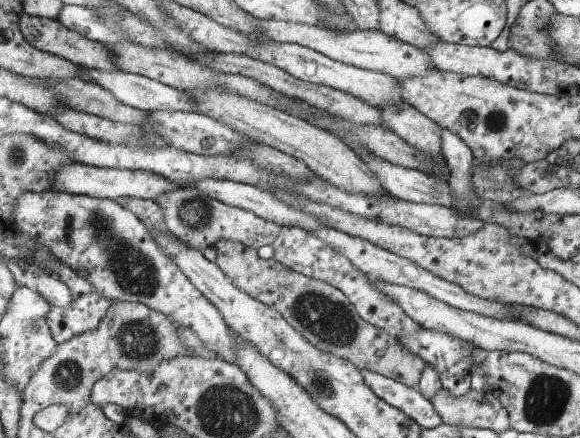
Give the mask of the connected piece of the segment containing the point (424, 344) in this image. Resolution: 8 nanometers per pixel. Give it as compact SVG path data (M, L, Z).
M420 329L418 335L406 335L403 340L399 340L408 351L412 351L414 355L420 356L420 359L426 361L427 365L432 365L439 372L442 387L446 391L451 391L454 397L462 397L464 393L468 393L471 388L471 369L472 367L472 351L477 348L469 341L456 339L447 333L440 331Z

